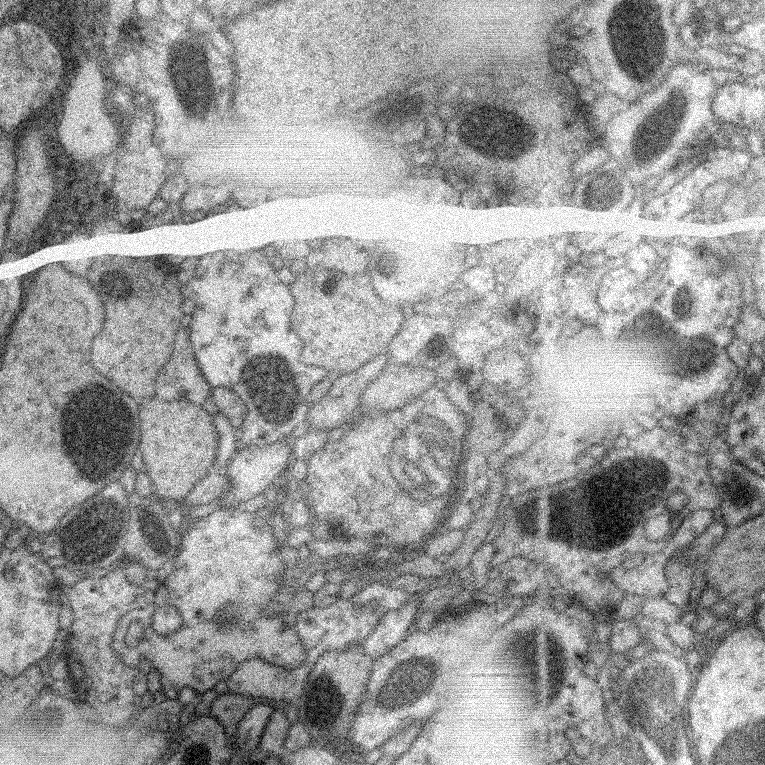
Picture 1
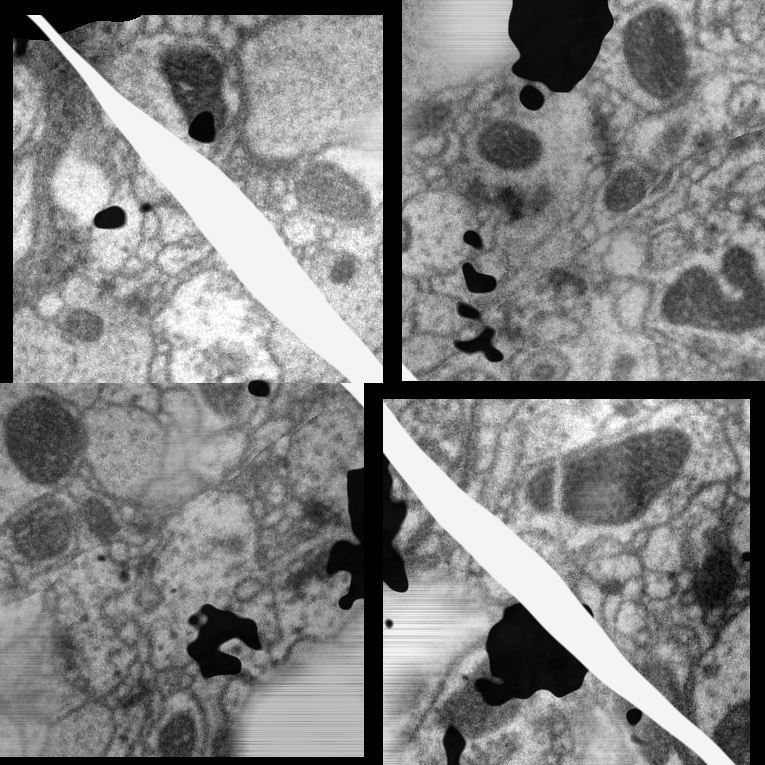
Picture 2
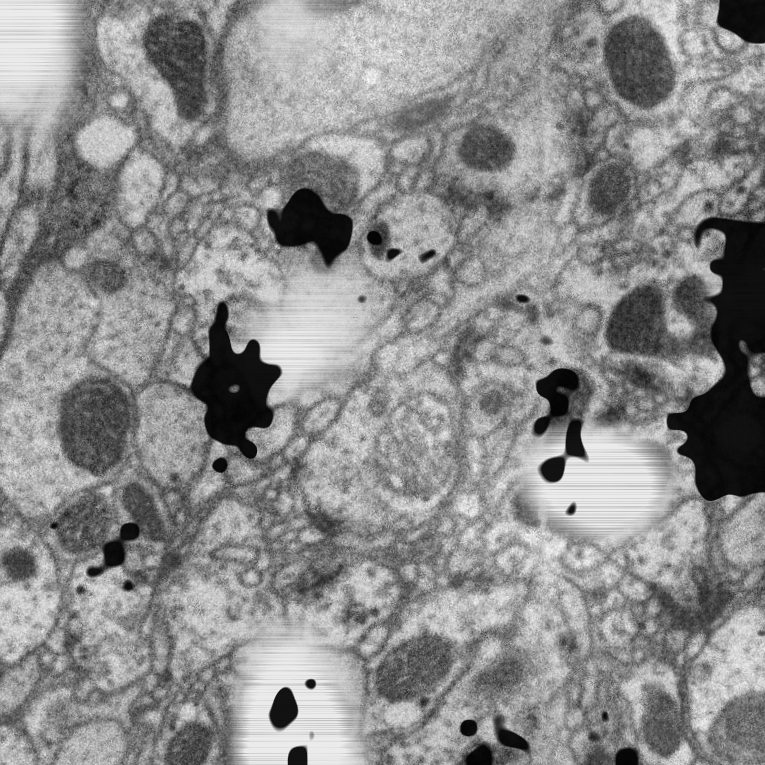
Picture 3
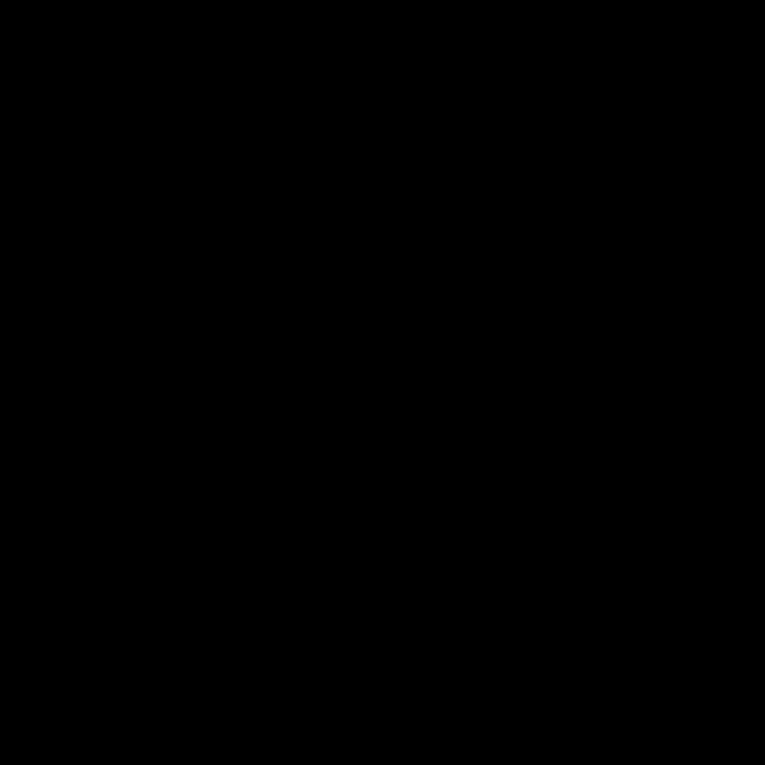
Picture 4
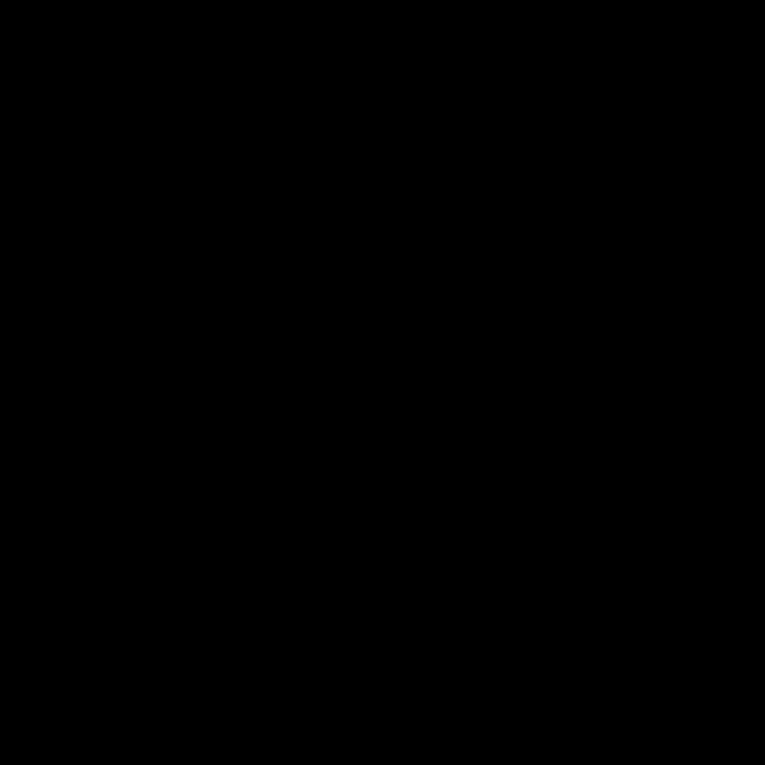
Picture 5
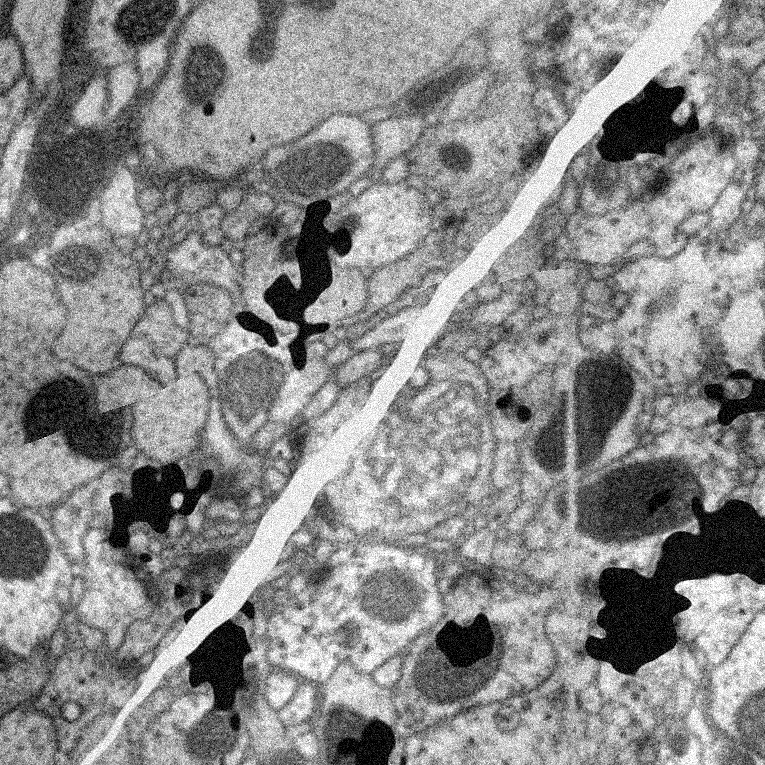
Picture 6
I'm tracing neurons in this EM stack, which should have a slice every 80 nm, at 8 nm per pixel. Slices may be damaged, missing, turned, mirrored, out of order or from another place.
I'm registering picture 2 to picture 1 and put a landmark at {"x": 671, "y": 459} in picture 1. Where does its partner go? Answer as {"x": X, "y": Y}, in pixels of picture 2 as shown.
{"x": 691, "y": 432}

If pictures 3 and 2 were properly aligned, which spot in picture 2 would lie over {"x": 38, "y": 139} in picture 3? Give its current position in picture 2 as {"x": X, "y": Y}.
{"x": 22, "y": 177}

